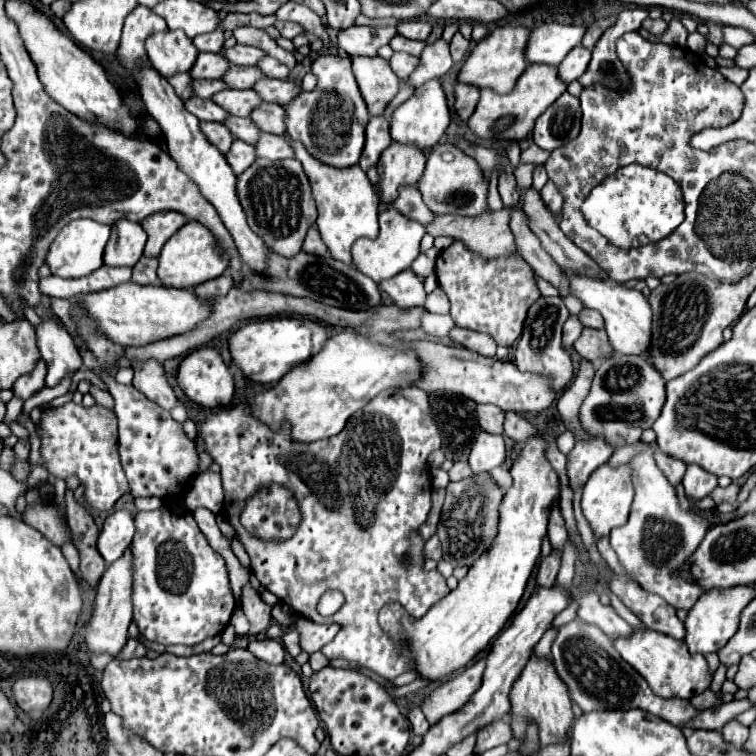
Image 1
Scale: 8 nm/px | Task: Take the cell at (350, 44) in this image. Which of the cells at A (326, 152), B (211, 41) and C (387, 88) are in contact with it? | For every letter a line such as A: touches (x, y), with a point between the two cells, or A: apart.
A: touches (343, 52)
B: apart
C: touches (365, 55)

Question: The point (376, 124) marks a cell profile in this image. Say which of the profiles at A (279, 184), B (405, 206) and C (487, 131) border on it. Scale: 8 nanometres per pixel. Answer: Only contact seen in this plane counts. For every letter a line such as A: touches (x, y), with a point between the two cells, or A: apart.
A: apart
B: apart
C: apart

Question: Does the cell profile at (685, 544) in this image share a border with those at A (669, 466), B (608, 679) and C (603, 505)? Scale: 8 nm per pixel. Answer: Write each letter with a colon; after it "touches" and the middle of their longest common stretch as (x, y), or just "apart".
A: touches (659, 468)
B: apart
C: touches (632, 501)

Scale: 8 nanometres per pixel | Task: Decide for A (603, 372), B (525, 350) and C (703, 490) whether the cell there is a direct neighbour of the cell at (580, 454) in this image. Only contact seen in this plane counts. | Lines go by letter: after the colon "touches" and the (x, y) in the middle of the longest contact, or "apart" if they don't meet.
A: touches (604, 438)
B: apart
C: apart

